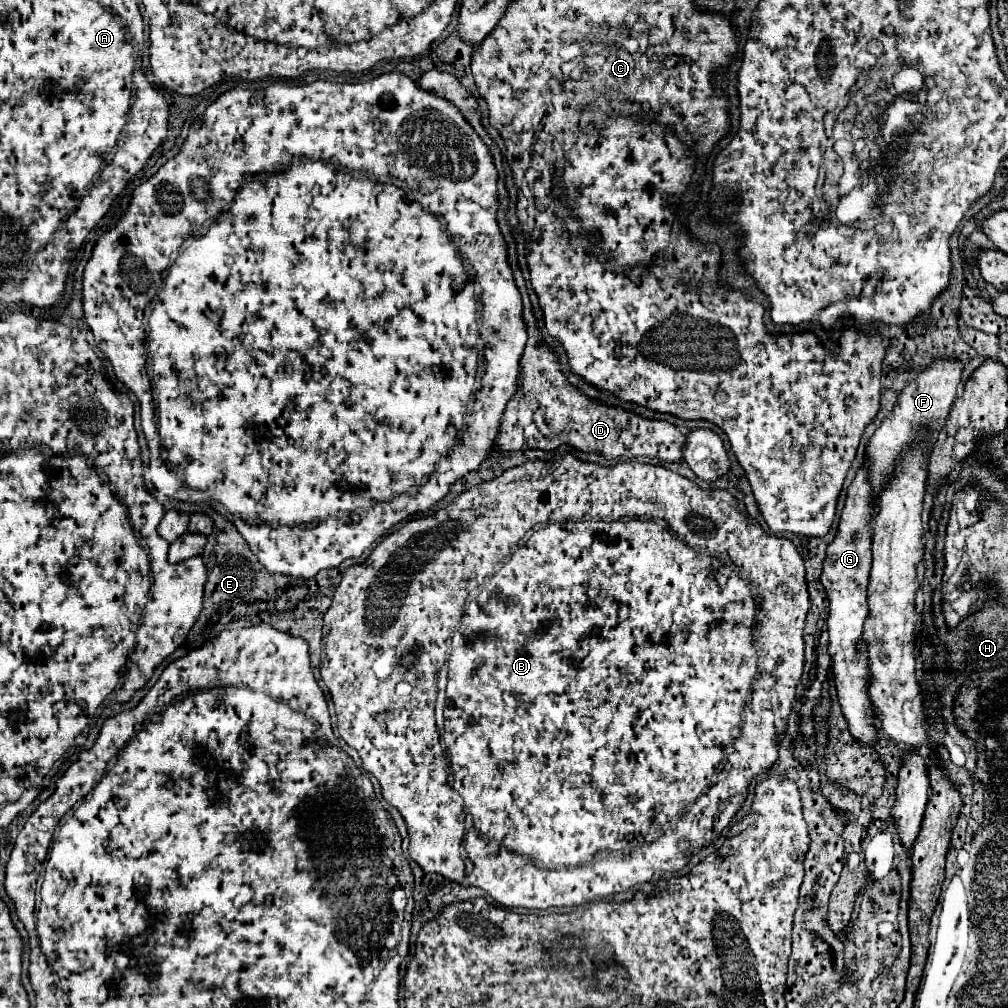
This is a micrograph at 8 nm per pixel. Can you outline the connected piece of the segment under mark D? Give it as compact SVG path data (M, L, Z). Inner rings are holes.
M510 265L512 273L514 273L514 281L516 287L522 295L522 303L524 303L524 323L526 323L526 331L528 331L528 343L524 347L522 353L522 361L520 361L520 375L518 375L518 391L516 395L508 401L506 411L502 415L502 423L500 423L500 437L496 437L496 451L500 453L512 453L512 451L528 451L528 449L542 449L542 451L554 451L556 447L560 447L562 443L572 445L574 449L582 451L582 453L598 453L606 459L618 459L618 457L658 457L660 461L668 461L668 463L680 463L682 457L682 447L684 447L684 439L686 435L678 431L678 427L674 427L672 423L666 421L650 421L650 419L642 419L634 413L628 413L624 409L618 407L600 407L598 403L594 403L592 399L588 399L586 395L582 395L576 387L572 387L566 377L560 371L560 363L558 357L552 353L552 349L548 345L544 345L542 335L538 331L534 313L532 313L532 305L528 299L528 291L524 285L524 277L520 273L518 265ZM544 403L562 403L562 411L568 413L568 427L566 431L558 433L558 419L550 419L548 417L548 425L552 427L552 431L556 435L544 437L540 433L540 429L536 427L532 415L536 413L536 409L540 409Z

